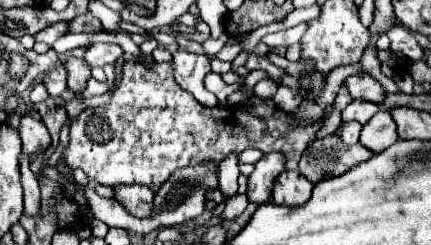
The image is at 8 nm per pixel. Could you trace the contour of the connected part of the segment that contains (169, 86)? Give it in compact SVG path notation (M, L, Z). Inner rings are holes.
M126 61L124 63L124 77L118 85L118 89L112 93L112 101L98 109L84 109L70 125L70 145L64 151L62 159L72 169L82 169L92 181L100 185L146 185L152 191L158 191L164 181L176 171L184 167L194 167L202 163L212 163L216 169L230 153L242 153L248 147L260 149L262 153L278 151L286 157L286 169L298 169L298 161L302 151L308 147L310 141L316 139L316 133L324 127L324 121L330 117L332 111L342 111L350 103L350 95L346 87L342 85L340 93L336 95L336 101L324 109L318 121L308 125L294 125L296 115L286 113L282 109L276 109L270 117L256 117L244 107L206 107L194 101L190 93L180 89L176 83L171 61L166 63L154 63L152 69L140 63Z

